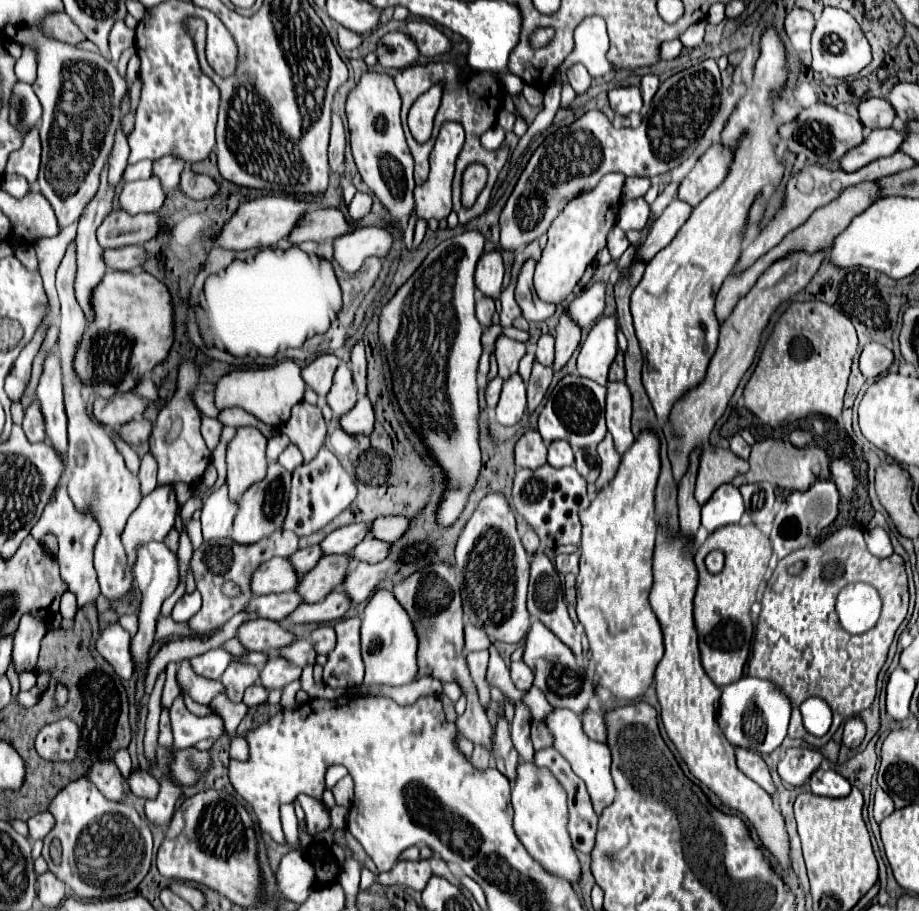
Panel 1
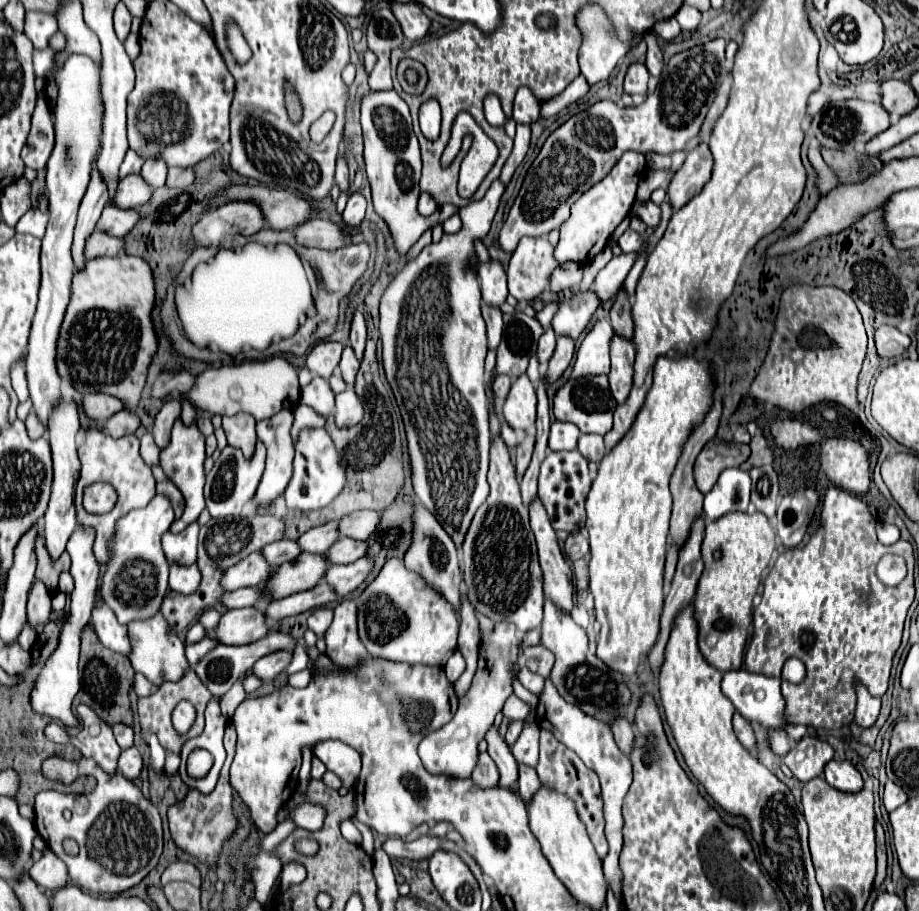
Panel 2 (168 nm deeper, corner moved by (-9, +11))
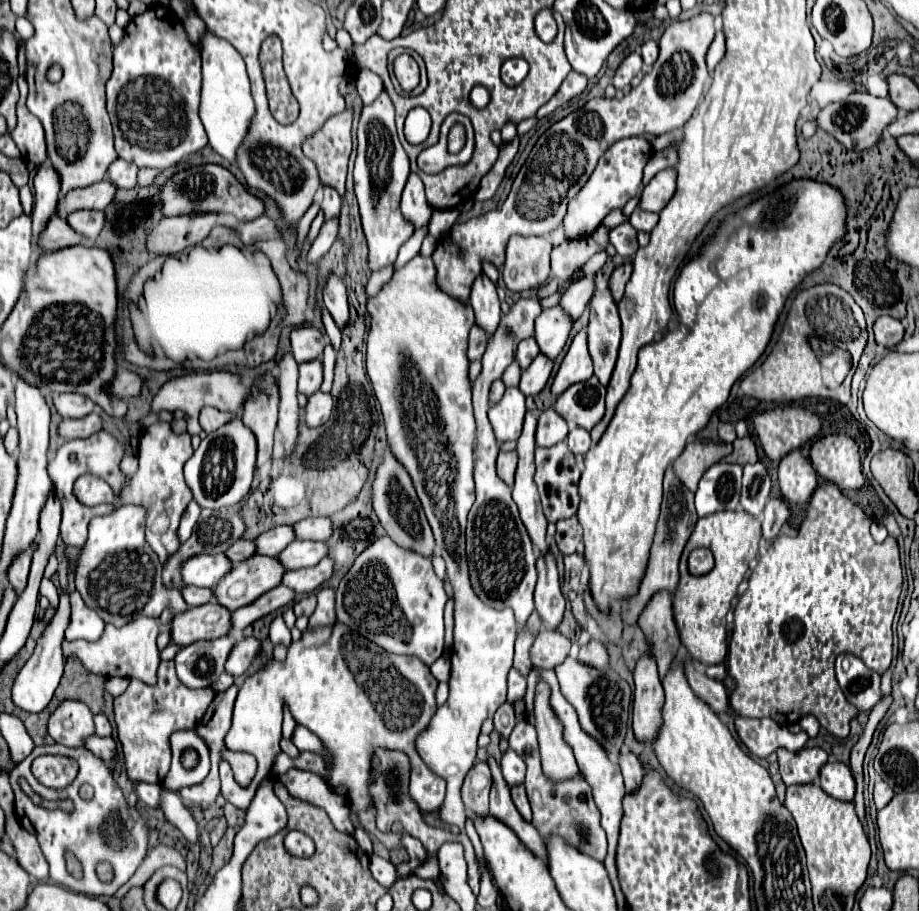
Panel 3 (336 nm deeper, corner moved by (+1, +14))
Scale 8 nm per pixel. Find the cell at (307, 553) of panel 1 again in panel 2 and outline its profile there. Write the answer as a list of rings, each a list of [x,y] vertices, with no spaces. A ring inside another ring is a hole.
[[[274,541],[274,543],[268,543],[260,553],[266,559],[266,563],[274,569],[284,561],[292,561],[292,557],[298,557],[300,547],[296,547],[296,541]]]

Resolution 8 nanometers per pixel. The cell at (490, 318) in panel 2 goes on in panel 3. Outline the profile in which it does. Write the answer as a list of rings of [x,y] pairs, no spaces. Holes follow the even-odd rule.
[[[474,324],[472,330],[470,330],[470,346],[468,346],[468,358],[470,360],[480,360],[486,352],[486,342],[488,342],[488,336],[486,332]]]

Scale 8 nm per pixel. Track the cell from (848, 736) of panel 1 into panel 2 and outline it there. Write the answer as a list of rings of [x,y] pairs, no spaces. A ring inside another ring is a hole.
[[[858,683],[856,685],[856,695],[858,695],[858,703],[856,703],[856,723],[860,727],[872,727],[878,713],[880,713],[880,697],[874,697],[870,695],[870,691]]]

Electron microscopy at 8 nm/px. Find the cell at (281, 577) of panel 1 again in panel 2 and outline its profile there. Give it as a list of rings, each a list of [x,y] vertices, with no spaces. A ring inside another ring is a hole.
[[[258,551],[258,553],[250,553],[236,565],[228,567],[222,573],[220,585],[226,591],[236,591],[240,587],[260,587],[268,579],[268,573],[272,573],[272,569],[264,565],[264,559],[260,557],[260,551]]]

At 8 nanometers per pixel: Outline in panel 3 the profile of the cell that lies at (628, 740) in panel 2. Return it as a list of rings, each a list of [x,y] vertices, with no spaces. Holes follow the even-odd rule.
[[[622,750],[618,754],[618,764],[620,764],[620,770],[622,770],[622,776],[624,776],[624,784],[626,784],[626,792],[632,792],[640,786],[642,782],[642,776],[644,776],[644,768],[640,764],[640,760],[630,752],[630,750]]]

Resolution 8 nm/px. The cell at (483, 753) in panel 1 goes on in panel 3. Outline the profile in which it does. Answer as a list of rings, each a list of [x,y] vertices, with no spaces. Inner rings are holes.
[[[476,762],[464,778],[462,802],[468,812],[488,814],[488,792],[492,786],[492,776],[486,762]]]

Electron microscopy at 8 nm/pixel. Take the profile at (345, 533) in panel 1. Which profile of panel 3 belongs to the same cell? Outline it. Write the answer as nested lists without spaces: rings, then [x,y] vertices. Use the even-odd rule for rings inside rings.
[[[278,526],[272,528],[256,538],[256,554],[278,556],[290,542],[294,542],[294,528],[292,526]]]

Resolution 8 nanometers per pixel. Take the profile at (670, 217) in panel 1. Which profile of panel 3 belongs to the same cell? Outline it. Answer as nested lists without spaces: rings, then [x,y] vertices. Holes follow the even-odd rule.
[[[584,276],[582,280],[574,282],[566,290],[566,294],[560,300],[560,306],[576,320],[576,318],[582,316],[584,308],[590,304],[590,298],[594,296],[594,290],[596,290],[596,282],[590,276]]]

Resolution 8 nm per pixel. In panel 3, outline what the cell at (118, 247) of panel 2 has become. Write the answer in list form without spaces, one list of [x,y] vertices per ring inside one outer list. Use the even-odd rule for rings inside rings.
[[[56,214],[50,218],[50,222],[40,238],[40,244],[46,252],[62,250],[64,246],[78,246],[84,242],[86,242],[86,238],[82,238],[82,234],[72,230],[62,214]]]

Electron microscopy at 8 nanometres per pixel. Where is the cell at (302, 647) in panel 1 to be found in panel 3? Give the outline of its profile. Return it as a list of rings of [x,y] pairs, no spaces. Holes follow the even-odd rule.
[[[238,636],[194,642],[176,654],[176,674],[188,688],[208,688],[224,672],[226,658]]]

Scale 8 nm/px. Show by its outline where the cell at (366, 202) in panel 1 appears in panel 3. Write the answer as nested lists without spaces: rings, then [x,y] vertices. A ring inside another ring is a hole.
[[[330,218],[330,220],[324,222],[320,234],[318,234],[316,240],[312,242],[312,248],[310,248],[308,256],[306,256],[308,262],[316,262],[316,260],[320,260],[320,258],[330,250],[330,246],[332,246],[334,240],[338,238],[338,224],[340,224],[338,218]]]

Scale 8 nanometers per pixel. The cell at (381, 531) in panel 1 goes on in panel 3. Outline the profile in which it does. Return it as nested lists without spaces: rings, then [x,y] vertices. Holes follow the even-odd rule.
[[[328,516],[304,518],[294,524],[294,530],[300,540],[326,540],[332,534],[332,522]]]

